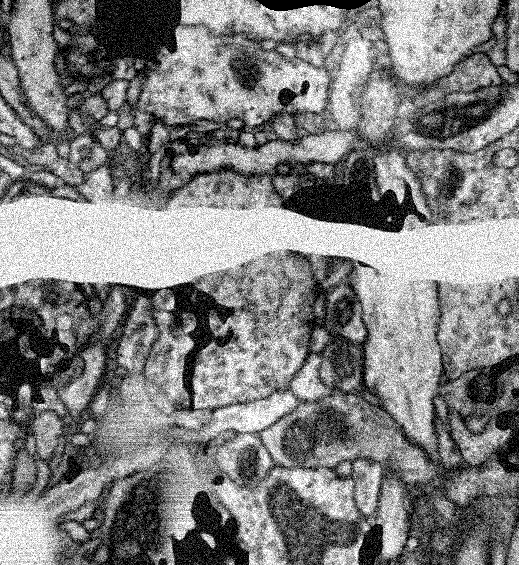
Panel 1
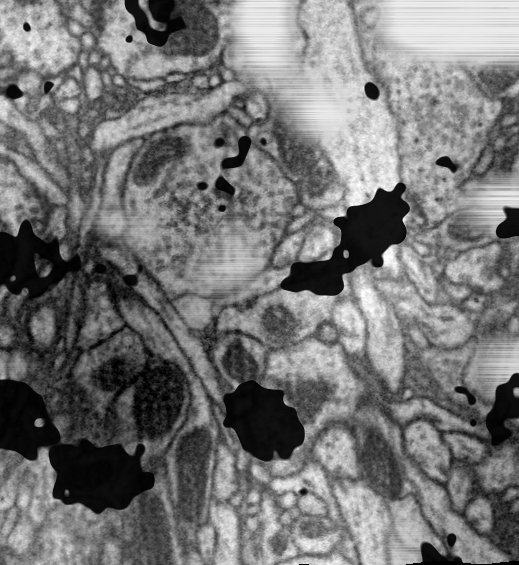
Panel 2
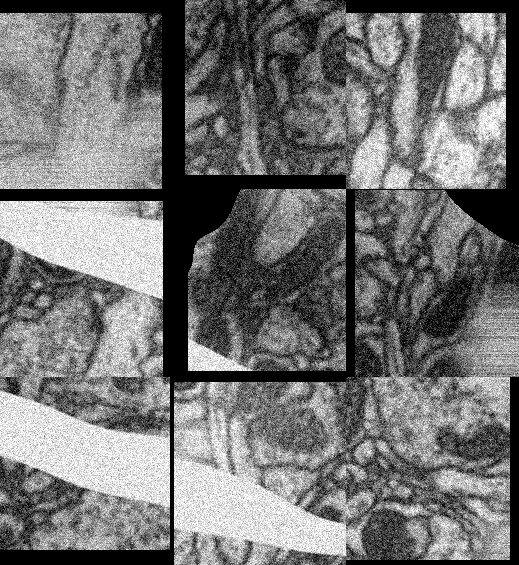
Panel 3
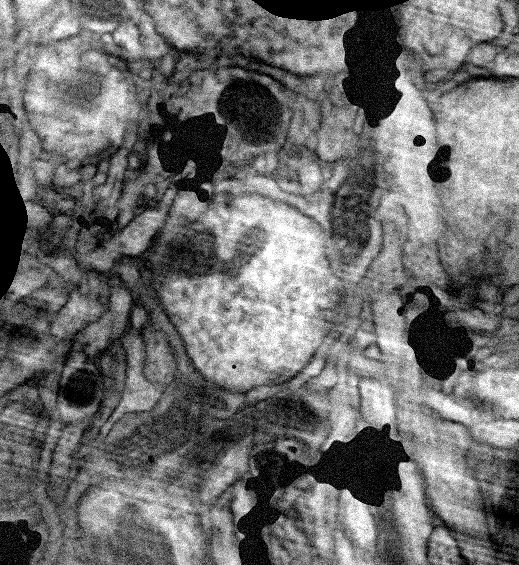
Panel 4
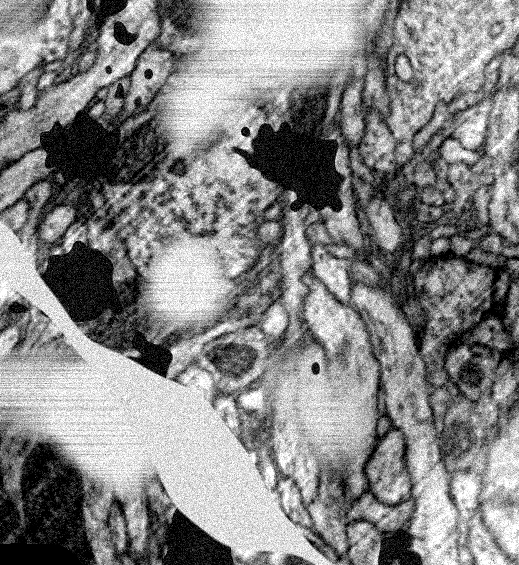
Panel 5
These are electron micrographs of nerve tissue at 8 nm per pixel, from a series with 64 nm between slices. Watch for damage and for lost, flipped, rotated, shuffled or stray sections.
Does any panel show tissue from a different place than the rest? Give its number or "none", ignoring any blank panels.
none

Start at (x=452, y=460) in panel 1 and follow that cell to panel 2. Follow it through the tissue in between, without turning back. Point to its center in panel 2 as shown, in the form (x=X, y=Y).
(x=419, y=269)

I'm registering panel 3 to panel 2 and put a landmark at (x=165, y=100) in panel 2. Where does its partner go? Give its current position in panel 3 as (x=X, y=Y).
(x=443, y=491)

